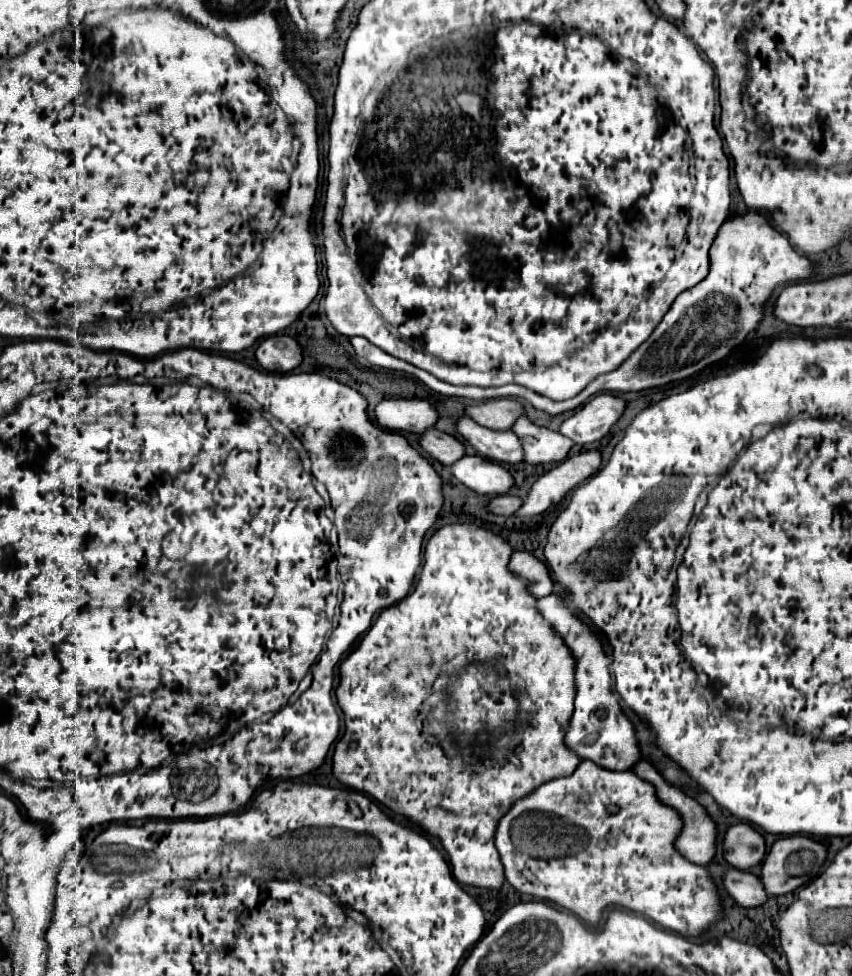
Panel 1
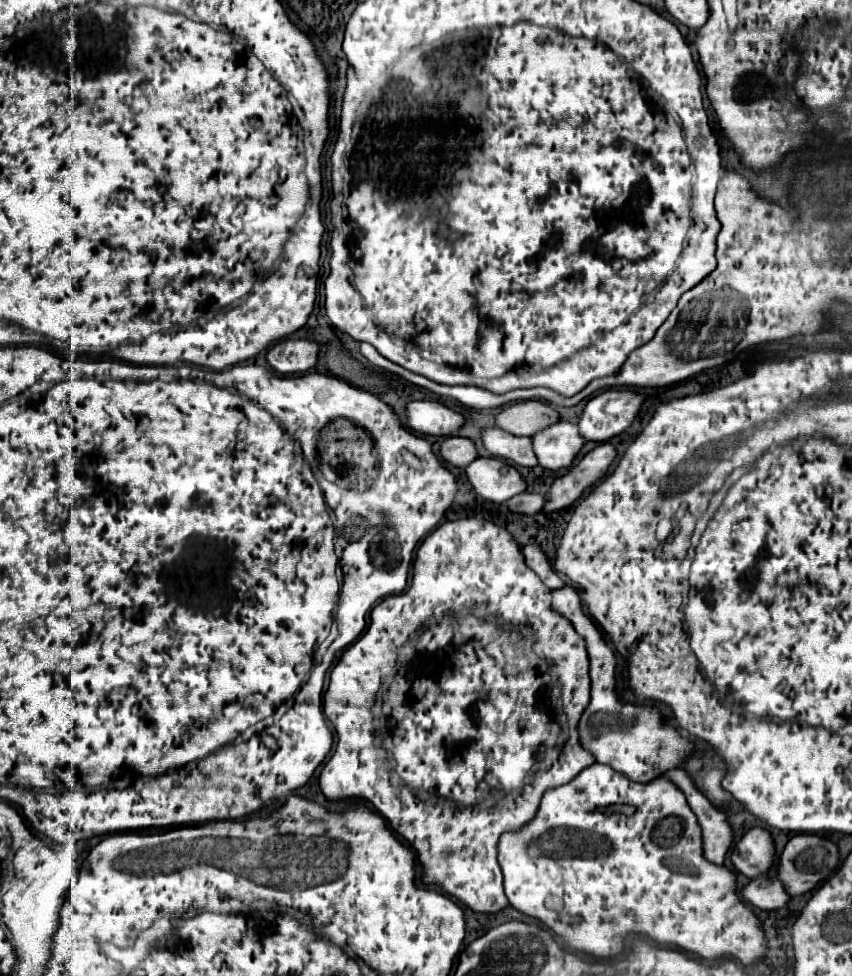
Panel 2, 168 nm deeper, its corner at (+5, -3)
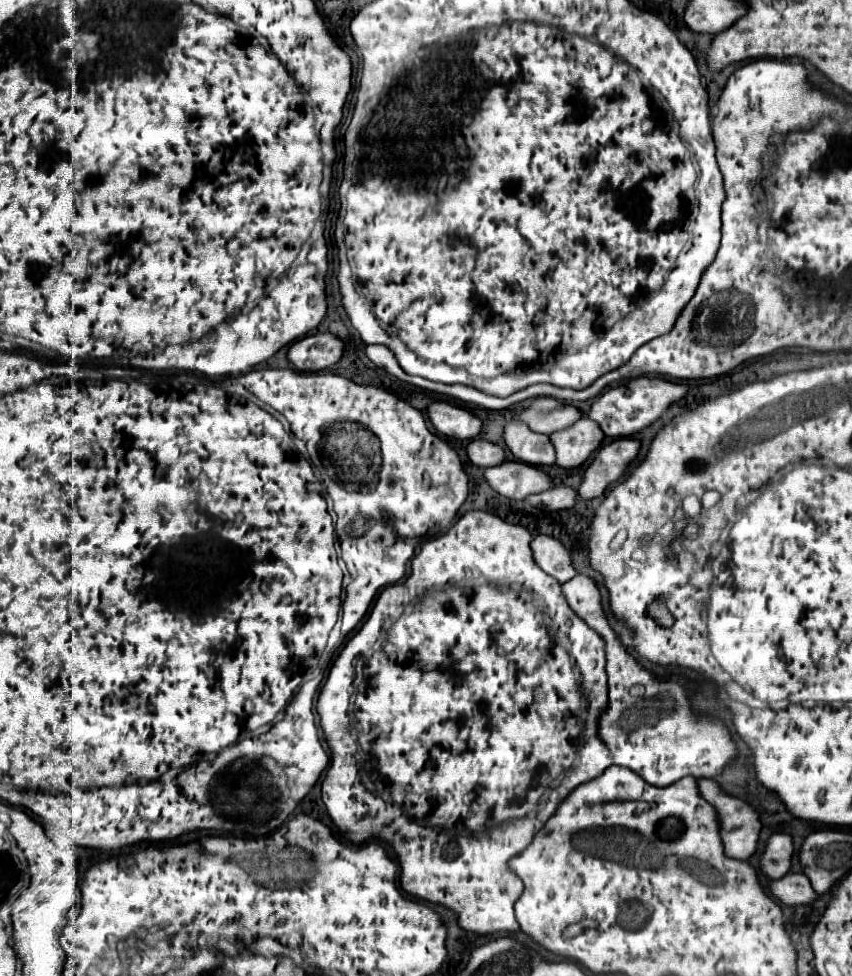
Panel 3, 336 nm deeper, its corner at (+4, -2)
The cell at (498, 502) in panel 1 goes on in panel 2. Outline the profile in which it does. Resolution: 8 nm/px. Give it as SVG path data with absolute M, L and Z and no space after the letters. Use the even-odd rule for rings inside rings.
M522 492L522 494L514 496L514 498L510 498L506 502L506 508L510 512L516 512L516 514L536 514L536 512L540 512L542 504L544 504L544 496Z

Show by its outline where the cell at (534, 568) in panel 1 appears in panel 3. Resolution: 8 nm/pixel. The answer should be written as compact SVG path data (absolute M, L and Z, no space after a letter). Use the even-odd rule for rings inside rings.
M537 535L531 543L531 549L535 563L559 583L565 583L577 575L577 571L573 569L571 553L559 539L549 535Z

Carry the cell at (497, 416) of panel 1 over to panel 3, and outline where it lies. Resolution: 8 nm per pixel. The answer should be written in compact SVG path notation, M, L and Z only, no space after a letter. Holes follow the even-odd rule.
M549 397L535 399L531 403L531 407L523 409L523 413L519 415L519 419L527 421L527 425L533 431L547 433L547 435L571 427L581 417L583 415L577 407L573 407L569 403L561 403L557 399L549 399Z

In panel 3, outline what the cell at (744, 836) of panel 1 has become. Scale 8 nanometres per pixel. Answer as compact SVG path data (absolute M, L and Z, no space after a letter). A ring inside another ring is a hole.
M775 833L771 835L765 853L761 857L761 871L771 879L781 879L791 869L791 859L795 853L795 843L791 835Z

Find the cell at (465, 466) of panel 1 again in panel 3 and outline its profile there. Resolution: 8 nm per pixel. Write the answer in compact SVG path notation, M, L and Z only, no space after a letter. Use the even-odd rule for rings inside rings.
M505 461L499 467L485 469L487 483L509 499L527 499L553 487L551 477L539 467L521 461Z

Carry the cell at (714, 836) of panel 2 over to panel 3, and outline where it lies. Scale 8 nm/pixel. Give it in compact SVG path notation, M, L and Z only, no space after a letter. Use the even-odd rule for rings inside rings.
M699 779L701 795L715 805L721 821L721 839L725 853L735 859L749 859L757 851L761 819L753 805L727 795L715 779Z

